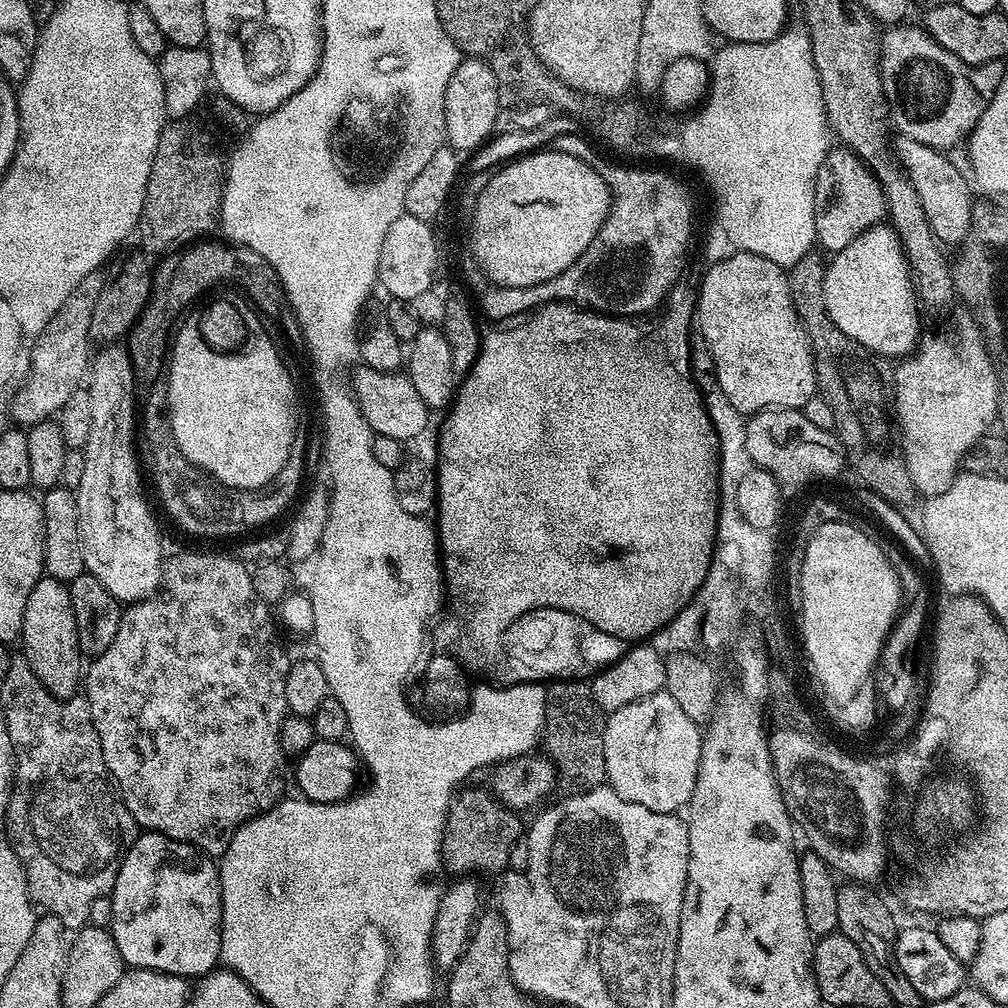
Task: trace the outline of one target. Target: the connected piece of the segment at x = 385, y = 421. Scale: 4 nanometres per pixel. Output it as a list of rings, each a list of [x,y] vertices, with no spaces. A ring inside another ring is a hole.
[[[360,366],[360,369],[352,376],[350,392],[356,403],[360,405],[360,415],[366,418],[366,422],[377,436],[407,442],[420,435],[428,424],[430,410],[426,402],[422,402],[418,390],[414,390],[407,375],[399,371],[383,372]]]

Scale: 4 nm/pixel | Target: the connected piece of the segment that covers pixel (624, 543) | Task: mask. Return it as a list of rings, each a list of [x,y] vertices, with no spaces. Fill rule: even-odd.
[[[678,287],[672,295],[673,305],[665,316],[642,326],[579,316],[566,308],[558,308],[541,312],[536,320],[529,319],[524,329],[492,326],[489,332],[487,329],[481,335],[478,358],[467,376],[459,381],[456,395],[447,409],[448,417],[440,432],[440,461],[434,464],[434,512],[440,515],[438,551],[442,557],[446,608],[456,619],[456,624],[442,622],[438,626],[441,653],[460,657],[469,667],[483,670],[490,664],[506,629],[522,618],[522,614],[539,608],[566,610],[578,618],[586,618],[586,622],[598,626],[598,630],[606,630],[606,634],[614,634],[622,641],[644,642],[666,627],[694,598],[710,570],[722,505],[718,434],[710,422],[700,387],[692,377],[688,353],[688,328],[694,324],[688,313],[696,311],[697,295],[696,288]]]

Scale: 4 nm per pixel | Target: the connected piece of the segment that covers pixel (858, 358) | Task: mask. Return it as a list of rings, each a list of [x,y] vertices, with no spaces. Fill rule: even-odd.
[[[813,250],[788,272],[792,301],[812,344],[819,395],[830,402],[830,410],[834,410],[834,431],[847,449],[847,463],[860,475],[860,484],[891,504],[905,506],[917,499],[918,493],[908,476],[904,450],[898,443],[898,432],[894,427],[893,369],[885,357],[866,350],[854,342],[854,338],[846,338],[846,334],[834,326],[824,297],[825,267],[825,257]]]

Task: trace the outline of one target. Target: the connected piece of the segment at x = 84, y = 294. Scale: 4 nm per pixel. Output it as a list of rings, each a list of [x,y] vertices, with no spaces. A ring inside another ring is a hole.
[[[100,272],[86,274],[86,278],[82,278],[82,282],[78,282],[74,294],[70,298],[66,298],[66,302],[62,302],[62,310],[58,310],[58,314],[54,314],[54,318],[50,318],[46,330],[36,339],[36,345],[32,347],[32,367],[28,377],[24,379],[23,384],[20,385],[9,403],[9,417],[15,423],[16,420],[20,423],[17,425],[31,426],[53,419],[63,403],[81,387],[90,367],[90,351],[88,352],[90,318],[94,318],[94,302],[98,302],[98,294],[102,294],[106,283],[105,277],[102,277]]]

